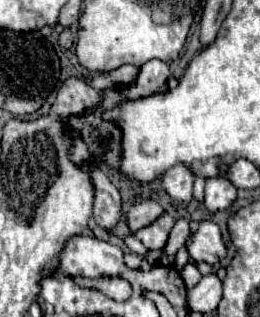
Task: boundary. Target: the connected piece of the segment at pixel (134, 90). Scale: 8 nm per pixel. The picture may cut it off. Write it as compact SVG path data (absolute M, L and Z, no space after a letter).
M151 59L139 69L137 81L133 85L125 85L121 91L127 99L141 99L141 97L163 91L167 85L167 79L169 79L167 63L159 59Z

